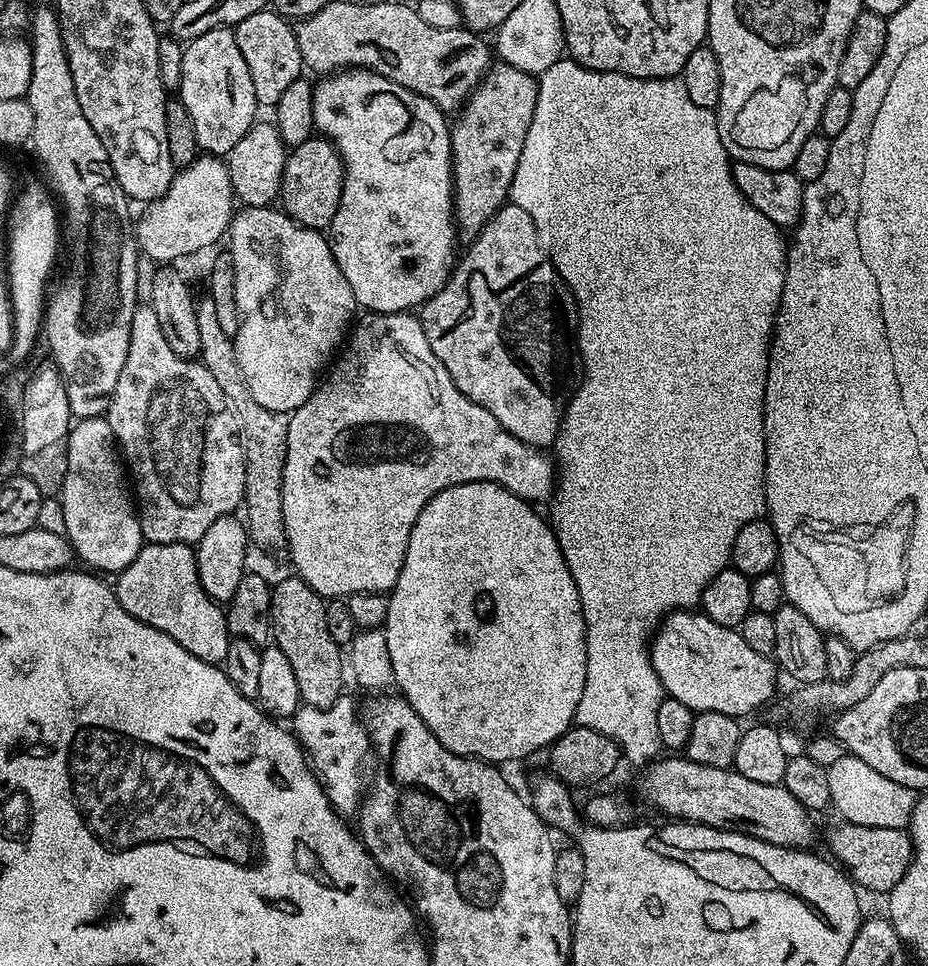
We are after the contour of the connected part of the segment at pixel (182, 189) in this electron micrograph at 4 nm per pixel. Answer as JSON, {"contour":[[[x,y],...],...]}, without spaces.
{"contour":[[[207,154],[197,155],[195,160],[183,165],[173,175],[170,190],[162,198],[151,201],[148,208],[141,214],[140,220],[135,221],[134,231],[136,233],[137,249],[147,259],[157,262],[180,262],[183,256],[192,256],[195,252],[200,252],[203,248],[208,248],[211,244],[216,244],[220,239],[225,239],[226,233],[231,226],[234,215],[234,197],[232,194],[232,182],[228,173],[228,165],[221,157]]]}

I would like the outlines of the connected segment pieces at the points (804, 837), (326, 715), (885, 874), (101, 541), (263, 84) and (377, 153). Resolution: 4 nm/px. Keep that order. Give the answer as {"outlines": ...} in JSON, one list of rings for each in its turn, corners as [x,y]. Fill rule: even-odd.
{"outlines":[[[[657,759],[643,769],[640,796],[664,818],[689,824],[704,824],[707,828],[722,828],[742,832],[780,848],[804,850],[812,840],[809,813],[780,784],[750,782],[731,767],[702,766],[693,760]]],[[[342,694],[328,708],[301,707],[294,717],[294,723],[294,735],[332,807],[345,818],[351,817],[351,812],[352,815],[359,813],[366,791],[366,772],[364,776],[363,768],[364,759],[370,756],[370,741],[358,715],[358,704],[356,708],[348,694]]],[[[836,822],[828,832],[828,848],[832,851],[831,859],[863,891],[865,888],[868,892],[888,894],[901,881],[912,864],[912,839],[900,826],[858,826],[847,822]]],[[[91,416],[85,420],[77,419],[72,433],[66,436],[68,441],[68,469],[64,489],[58,497],[62,510],[66,514],[66,535],[72,551],[77,557],[85,560],[89,569],[97,573],[112,572],[119,574],[123,568],[130,566],[145,543],[140,533],[140,517],[133,493],[130,491],[130,480],[122,463],[114,434],[104,416]]],[[[265,10],[242,18],[234,25],[238,38],[238,50],[242,50],[242,59],[246,61],[246,70],[250,70],[250,82],[254,82],[254,98],[257,105],[274,106],[278,98],[290,87],[290,82],[301,79],[304,63],[298,50],[298,38],[295,27],[275,10]]],[[[364,68],[341,70],[335,74],[325,75],[315,81],[312,93],[314,94],[314,122],[316,132],[323,139],[330,141],[336,147],[340,160],[344,164],[344,185],[342,198],[338,202],[338,214],[334,214],[330,229],[330,243],[332,245],[334,261],[342,270],[343,277],[350,284],[357,305],[369,313],[374,312],[412,312],[427,302],[438,290],[444,288],[452,269],[458,263],[456,252],[456,236],[458,225],[454,215],[454,193],[452,190],[452,133],[445,113],[430,102],[430,98],[422,98],[422,94],[414,94],[414,90],[406,90],[398,82],[378,75],[377,72],[367,72]]]]}

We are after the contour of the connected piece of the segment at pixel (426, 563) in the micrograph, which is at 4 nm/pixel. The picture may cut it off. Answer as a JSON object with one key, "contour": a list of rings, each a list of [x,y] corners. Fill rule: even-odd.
{"contour":[[[485,480],[450,486],[430,498],[422,514],[418,514],[414,530],[410,530],[406,558],[402,562],[398,582],[388,596],[388,613],[382,625],[399,695],[408,701],[418,718],[426,722],[426,726],[436,735],[438,742],[442,742],[442,746],[459,756],[470,756],[474,760],[491,762],[496,766],[503,765],[503,760],[524,760],[535,752],[543,753],[555,744],[562,733],[573,727],[578,702],[586,686],[584,615],[578,598],[578,586],[574,586],[574,578],[566,566],[551,523],[545,517],[543,520],[532,508],[535,507],[529,501]]]}

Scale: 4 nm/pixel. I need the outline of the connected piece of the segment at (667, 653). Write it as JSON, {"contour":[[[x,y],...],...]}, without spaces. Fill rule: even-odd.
{"contour":[[[700,610],[673,612],[657,627],[650,641],[652,669],[658,674],[660,684],[671,699],[682,702],[697,712],[717,712],[743,718],[747,712],[760,708],[776,692],[778,668],[769,657],[758,654],[746,646],[742,634],[735,628],[718,626]]]}

